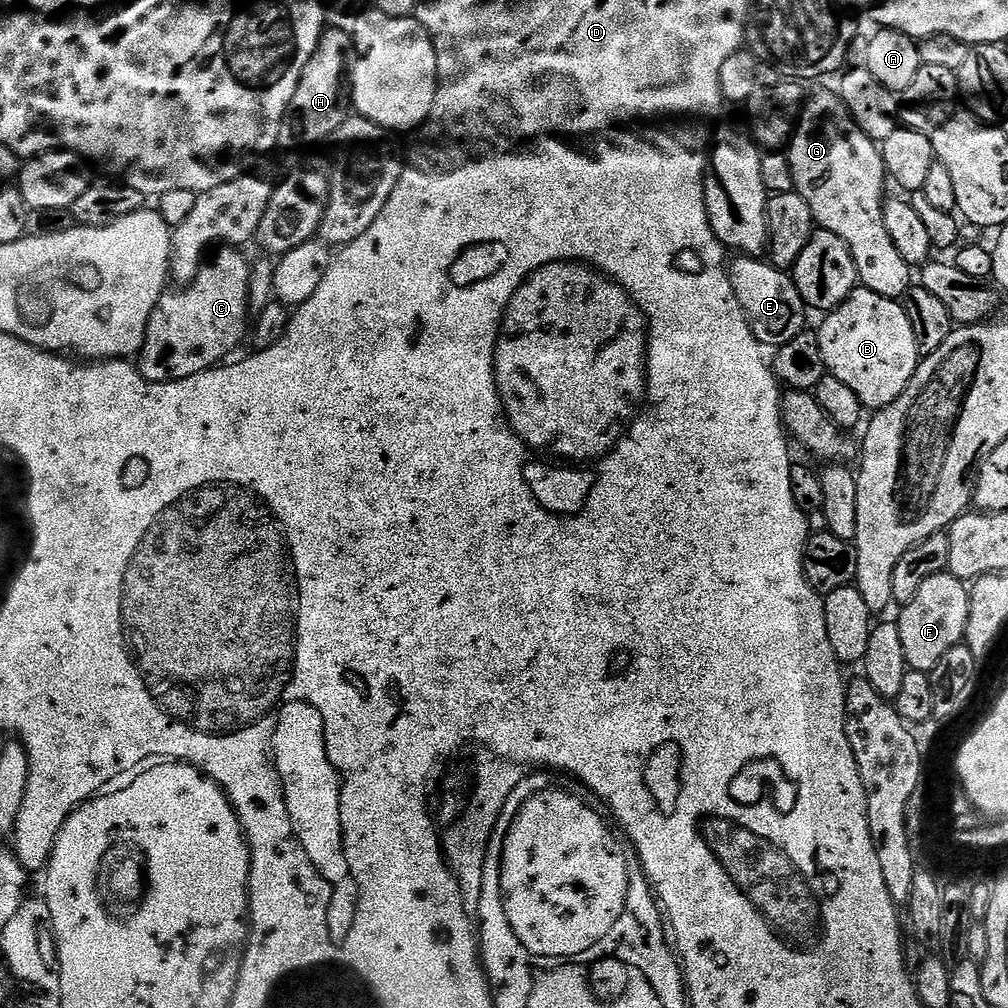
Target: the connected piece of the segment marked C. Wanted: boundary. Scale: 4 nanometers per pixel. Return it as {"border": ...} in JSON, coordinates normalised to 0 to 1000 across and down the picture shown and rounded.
{"border":[[[222,244],[215,250],[218,251],[210,259],[207,257],[199,261],[196,272],[188,282],[176,285],[176,290],[164,289],[163,295],[149,312],[143,341],[137,350],[137,364],[143,376],[149,379],[173,379],[188,375],[192,371],[200,371],[204,367],[221,362],[229,354],[226,352],[237,343],[238,336],[241,333],[243,336],[248,325],[248,262],[247,259],[242,259],[242,254],[238,251],[241,249],[233,245]]]}

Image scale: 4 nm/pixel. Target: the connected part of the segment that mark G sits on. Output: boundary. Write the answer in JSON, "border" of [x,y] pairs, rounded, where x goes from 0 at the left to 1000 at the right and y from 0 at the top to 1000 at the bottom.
{"border":[[[832,90],[810,91],[807,95],[805,92],[799,98],[798,106],[794,108],[794,118],[791,119],[790,128],[781,144],[780,154],[788,173],[789,190],[800,196],[800,204],[804,204],[804,212],[811,227],[831,232],[831,236],[843,244],[852,281],[867,288],[867,292],[875,292],[884,298],[893,298],[898,294],[907,282],[907,266],[898,260],[895,252],[891,252],[887,240],[883,240],[883,232],[879,232],[877,158],[873,156],[870,140],[864,139],[839,109]]]}

